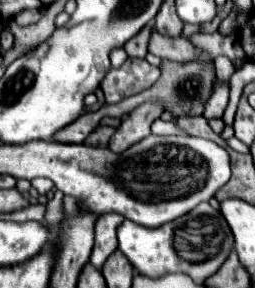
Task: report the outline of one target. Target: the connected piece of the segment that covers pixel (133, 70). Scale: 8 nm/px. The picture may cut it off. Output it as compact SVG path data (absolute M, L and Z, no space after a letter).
M127 59L119 69L111 69L111 71L107 73L107 77L105 77L103 83L101 83L101 89L103 89L103 93L105 93L107 103L119 103L119 101L123 101L125 97L131 97L131 95L135 95L135 93L141 93L141 91L149 89L151 85L157 83L159 77L161 77L161 69L149 65L145 59Z

